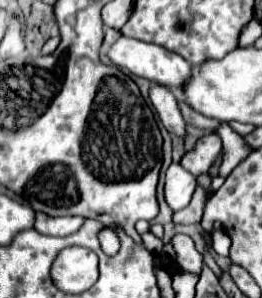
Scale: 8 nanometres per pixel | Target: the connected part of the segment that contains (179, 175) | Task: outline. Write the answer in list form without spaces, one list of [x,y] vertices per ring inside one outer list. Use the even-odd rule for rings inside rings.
[[[172,162],[166,172],[166,186],[164,186],[164,196],[168,206],[172,210],[186,208],[192,200],[194,188],[196,188],[196,178],[180,162]]]

